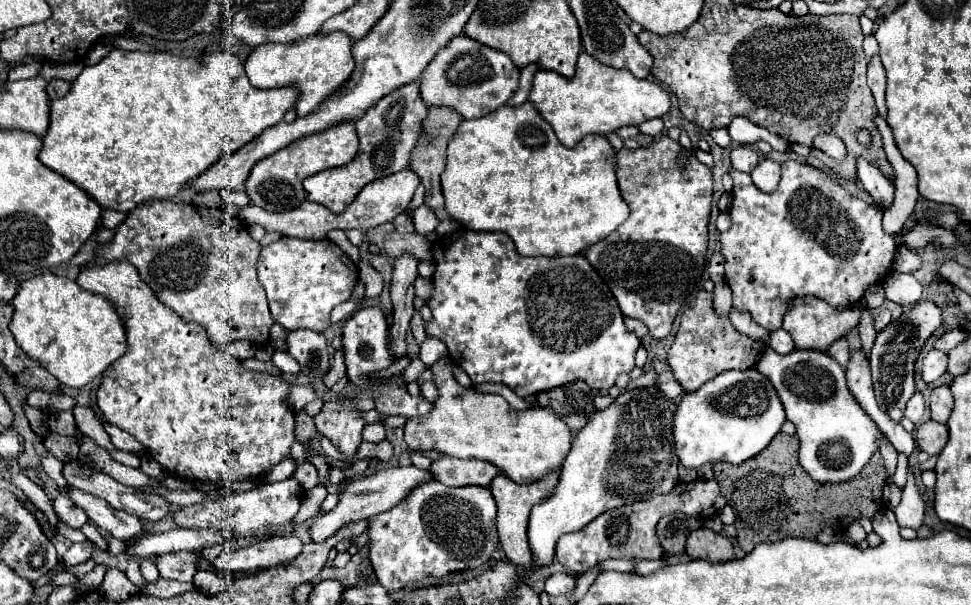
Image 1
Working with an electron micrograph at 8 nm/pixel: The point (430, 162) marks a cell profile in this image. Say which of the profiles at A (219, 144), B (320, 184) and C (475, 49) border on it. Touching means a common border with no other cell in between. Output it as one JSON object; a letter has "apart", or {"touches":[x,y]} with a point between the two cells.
{"A":"apart","B":{"touches":[418,138]},"C":{"touches":[450,108]}}

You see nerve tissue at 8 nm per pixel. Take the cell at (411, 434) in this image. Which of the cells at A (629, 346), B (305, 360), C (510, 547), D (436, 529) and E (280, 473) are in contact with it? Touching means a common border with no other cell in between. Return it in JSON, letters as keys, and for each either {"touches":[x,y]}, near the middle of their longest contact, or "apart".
{"A":{"touches":[451,360]},"B":"apart","C":{"touches":[526,482]},"D":"apart","E":"apart"}

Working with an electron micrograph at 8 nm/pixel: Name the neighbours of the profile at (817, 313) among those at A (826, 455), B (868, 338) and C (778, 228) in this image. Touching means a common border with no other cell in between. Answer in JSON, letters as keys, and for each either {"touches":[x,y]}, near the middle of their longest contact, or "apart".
{"A":{"touches":[811,349]},"B":{"touches":[860,317]},"C":{"touches":[805,296]}}

